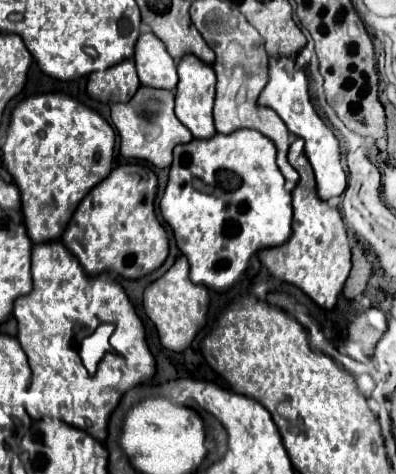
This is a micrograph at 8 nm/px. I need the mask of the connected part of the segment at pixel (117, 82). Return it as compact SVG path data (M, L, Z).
M123 60L117 66L111 66L99 74L91 74L87 82L87 94L99 102L129 102L139 88L139 78L135 64Z

